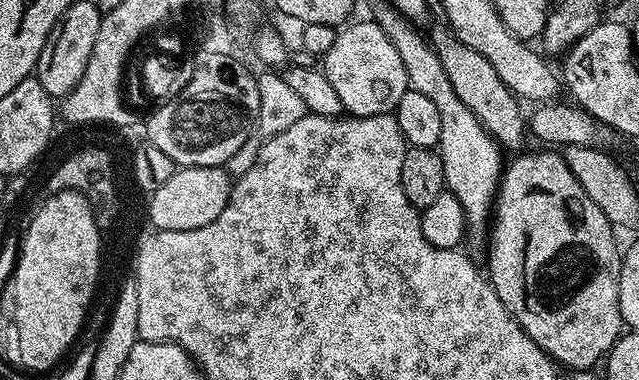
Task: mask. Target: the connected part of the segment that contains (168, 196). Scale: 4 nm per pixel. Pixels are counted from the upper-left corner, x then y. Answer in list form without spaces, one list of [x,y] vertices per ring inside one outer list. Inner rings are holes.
[[[182,166],[174,169],[171,180],[147,198],[147,214],[159,230],[190,230],[211,224],[223,208],[227,208],[233,191],[234,179],[225,166]]]

